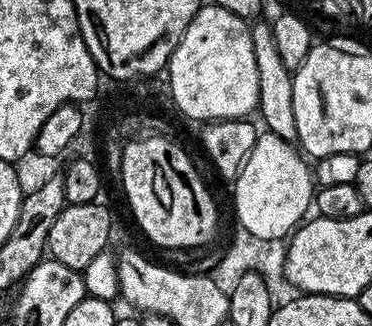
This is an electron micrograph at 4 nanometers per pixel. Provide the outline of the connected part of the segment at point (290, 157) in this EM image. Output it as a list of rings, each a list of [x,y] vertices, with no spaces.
[[[269,132],[259,133],[252,152],[246,157],[242,171],[232,182],[232,186],[234,186],[234,210],[238,213],[237,224],[248,228],[249,232],[255,236],[260,236],[263,240],[285,239],[307,217],[306,209],[309,211],[314,201],[316,183],[311,167],[308,162],[306,166],[305,161],[307,162],[307,159],[303,157],[295,143],[286,142],[280,136]]]

